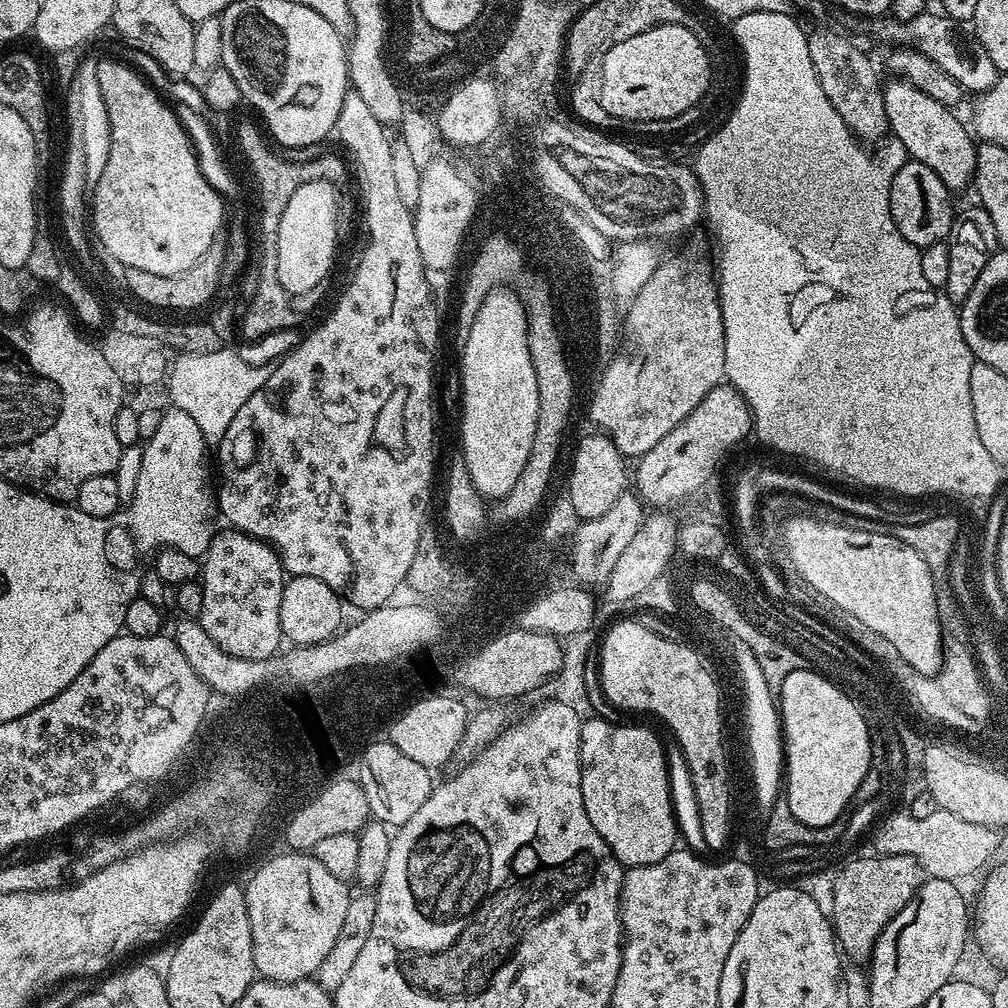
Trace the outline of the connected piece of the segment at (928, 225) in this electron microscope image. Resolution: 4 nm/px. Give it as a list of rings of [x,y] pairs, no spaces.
[[[907,159],[904,165],[894,174],[890,186],[890,214],[906,242],[910,242],[915,248],[923,250],[931,244],[939,244],[947,241],[954,219],[954,207],[952,208],[953,193],[922,162]]]

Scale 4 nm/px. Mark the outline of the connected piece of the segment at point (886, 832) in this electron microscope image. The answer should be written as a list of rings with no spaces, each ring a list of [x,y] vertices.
[[[937,809],[925,818],[914,818],[911,813],[898,812],[877,827],[876,848],[879,855],[910,856],[919,862],[921,871],[931,879],[960,881],[980,869],[998,846],[999,833],[992,828],[966,822],[944,809]]]

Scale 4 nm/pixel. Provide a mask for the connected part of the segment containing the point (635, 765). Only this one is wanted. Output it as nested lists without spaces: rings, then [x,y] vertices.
[[[588,718],[580,726],[580,765],[582,766],[582,802],[586,806],[586,814],[590,814],[590,822],[594,822],[594,830],[602,834],[606,846],[610,846],[612,855],[628,868],[637,868],[647,864],[656,864],[666,854],[670,854],[677,847],[678,829],[676,816],[672,809],[671,786],[668,782],[668,761],[666,759],[665,745],[660,745],[660,740],[648,728],[639,728],[636,724],[626,722],[612,723],[599,718]]]

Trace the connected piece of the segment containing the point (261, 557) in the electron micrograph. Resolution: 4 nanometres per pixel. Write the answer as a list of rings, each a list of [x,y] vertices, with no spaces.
[[[227,531],[213,535],[202,560],[204,593],[199,622],[222,650],[251,660],[270,658],[282,648],[278,610],[286,583],[284,564],[271,544],[244,532]]]

